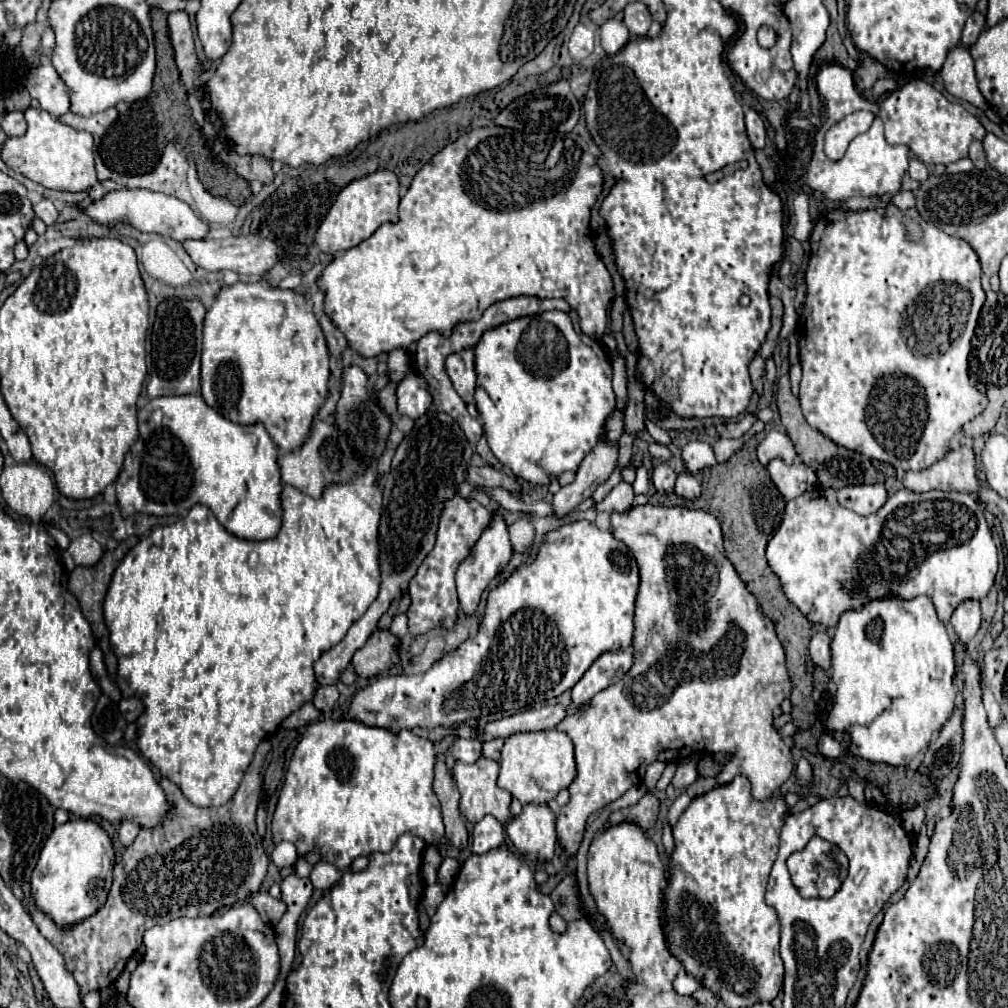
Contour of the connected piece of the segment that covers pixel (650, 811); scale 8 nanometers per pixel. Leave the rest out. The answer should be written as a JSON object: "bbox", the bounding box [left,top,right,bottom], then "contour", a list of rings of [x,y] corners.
{"bbox":[607,793,659,831],"contour":[[[647,793],[637,805],[631,805],[627,809],[619,809],[619,811],[611,813],[611,817],[607,821],[607,827],[617,825],[617,823],[635,823],[643,831],[647,831],[655,825],[657,813],[659,813],[659,801],[657,801],[657,797]]]}

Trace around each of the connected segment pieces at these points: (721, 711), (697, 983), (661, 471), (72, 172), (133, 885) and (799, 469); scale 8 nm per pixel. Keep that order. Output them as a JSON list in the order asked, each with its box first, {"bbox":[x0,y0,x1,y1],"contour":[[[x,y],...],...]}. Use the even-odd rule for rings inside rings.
[{"bbox":[557,503,793,855],"contour":[[[647,503],[643,507],[631,507],[625,513],[611,513],[611,531],[619,541],[623,541],[631,549],[631,553],[633,553],[633,557],[635,557],[635,561],[639,565],[639,573],[641,573],[641,585],[639,585],[639,595],[637,595],[637,605],[635,605],[635,635],[633,635],[633,649],[635,651],[633,651],[633,665],[631,665],[629,673],[625,673],[625,677],[621,679],[623,687],[611,685],[611,687],[603,689],[601,693],[597,693],[591,699],[589,707],[583,713],[573,715],[571,719],[565,717],[565,721],[561,721],[557,725],[559,731],[567,733],[573,739],[575,759],[577,759],[577,779],[569,787],[571,799],[569,799],[569,803],[565,807],[561,807],[561,813],[557,817],[557,837],[559,837],[559,843],[563,845],[563,849],[567,851],[567,855],[577,853],[577,849],[581,845],[581,839],[583,839],[583,833],[585,833],[587,817],[591,813],[599,811],[601,807],[605,807],[607,803],[619,799],[633,783],[639,783],[643,779],[645,765],[651,765],[653,761],[663,759],[665,751],[683,751],[685,755],[699,753],[699,751],[733,754],[731,761],[717,775],[719,785],[725,785],[725,783],[733,781],[735,775],[745,775],[751,781],[753,797],[757,797],[759,801],[769,799],[789,779],[789,775],[793,771],[791,749],[781,741],[777,729],[773,727],[773,709],[777,705],[781,705],[781,701],[791,695],[791,679],[789,679],[787,669],[785,669],[785,651],[783,651],[783,647],[781,647],[781,643],[779,643],[779,639],[775,635],[773,621],[769,617],[765,621],[765,613],[761,611],[757,599],[753,597],[753,593],[747,591],[747,587],[739,579],[735,567],[725,557],[723,535],[721,535],[721,525],[719,525],[717,517],[707,513],[707,511],[701,511],[701,509],[697,511],[697,509],[687,509],[687,507],[655,507],[655,505]],[[729,725],[735,725],[737,729],[733,729],[733,733],[729,733]]]},{"bbox":[673,973,703,995],"contour":[[[683,973],[683,975],[679,975],[679,977],[673,981],[675,991],[681,993],[681,995],[691,995],[691,993],[695,993],[697,989],[701,989],[701,985],[703,985],[703,981],[697,979],[697,977],[693,977],[691,973]]]},{"bbox":[653,465,677,493],"contour":[[[659,465],[655,471],[653,471],[653,485],[657,491],[661,493],[673,493],[675,489],[675,481],[677,481],[677,475],[671,467],[667,465]]]},{"bbox":[1,109,97,191],"contour":[[[25,109],[27,133],[23,137],[7,137],[1,159],[15,171],[59,191],[87,191],[97,185],[93,163],[93,137],[87,131],[75,131],[43,109]]]},{"bbox":[31,763,269,995],"contour":[[[257,763],[249,765],[237,793],[221,807],[205,809],[193,805],[165,777],[161,779],[161,787],[175,811],[171,809],[161,827],[141,829],[135,843],[125,849],[123,859],[115,865],[107,903],[93,917],[65,933],[37,907],[31,911],[41,935],[63,955],[65,967],[75,977],[81,995],[109,987],[123,973],[127,959],[143,945],[145,929],[175,917],[213,915],[217,909],[231,907],[247,899],[249,893],[257,893],[265,881],[269,857],[255,825],[255,811],[263,789],[261,767]]]},{"bbox":[767,459,817,501],"contour":[[[773,459],[767,465],[767,471],[785,501],[799,497],[801,493],[805,493],[817,485],[815,473],[803,463],[785,465],[781,459]]]}]

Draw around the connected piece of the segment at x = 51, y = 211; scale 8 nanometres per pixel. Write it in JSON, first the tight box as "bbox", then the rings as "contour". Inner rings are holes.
{"bbox":[35,199,59,225],"contour":[[[41,199],[37,205],[35,205],[35,215],[39,219],[43,219],[45,225],[53,225],[59,217],[59,211],[55,209],[55,205],[49,201],[49,199]]]}

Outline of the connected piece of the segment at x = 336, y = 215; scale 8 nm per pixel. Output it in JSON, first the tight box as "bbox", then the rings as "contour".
{"bbox":[315,171,399,255],"contour":[[[375,171],[373,175],[367,175],[359,181],[349,183],[331,205],[325,221],[317,229],[315,245],[329,255],[353,249],[361,241],[373,235],[373,231],[383,223],[397,221],[397,209],[399,209],[399,181],[393,171]]]}

